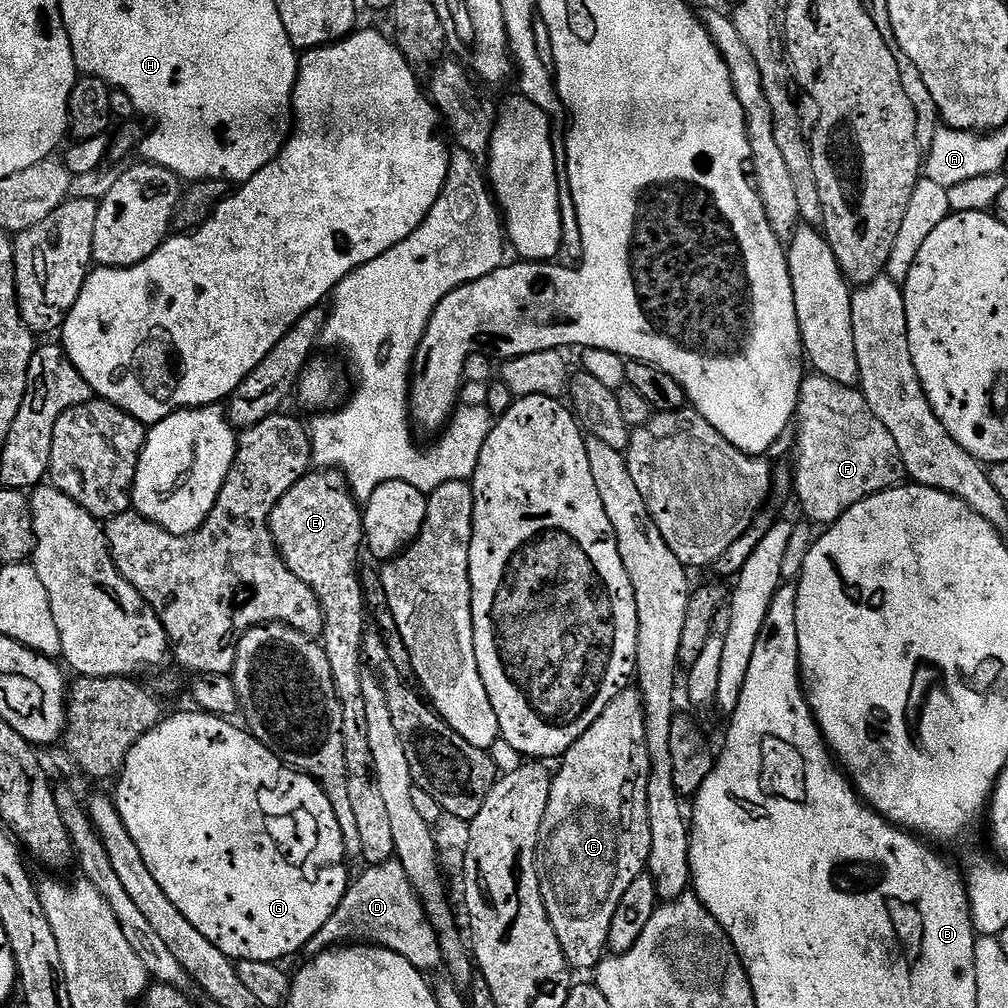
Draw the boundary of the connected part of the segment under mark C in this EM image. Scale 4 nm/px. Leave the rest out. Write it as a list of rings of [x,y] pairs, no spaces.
[[[629,686],[626,690],[622,690],[618,694],[618,698],[614,698],[614,702],[610,702],[610,706],[606,706],[606,710],[602,710],[602,714],[598,714],[598,718],[594,722],[594,726],[590,726],[590,730],[586,730],[586,734],[582,734],[582,738],[578,738],[578,742],[574,742],[574,746],[570,746],[570,750],[565,752],[559,761],[560,769],[555,769],[552,778],[552,789],[550,790],[550,802],[546,802],[546,818],[542,818],[542,826],[540,827],[540,841],[536,847],[536,865],[538,866],[538,878],[540,879],[540,889],[542,890],[542,902],[546,906],[546,914],[550,918],[550,922],[554,926],[554,934],[558,934],[558,942],[562,942],[562,954],[566,954],[569,965],[573,969],[588,968],[595,969],[596,965],[604,959],[608,946],[608,935],[610,934],[610,922],[614,922],[614,910],[618,910],[618,902],[622,902],[622,894],[626,894],[626,890],[630,887],[630,882],[634,882],[634,878],[645,875],[648,867],[648,859],[650,858],[650,814],[646,810],[646,786],[648,785],[648,771],[650,764],[648,762],[648,751],[646,750],[646,726],[644,725],[644,703],[640,697],[639,687]]]

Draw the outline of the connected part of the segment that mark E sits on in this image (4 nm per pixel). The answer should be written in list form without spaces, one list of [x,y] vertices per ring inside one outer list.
[[[312,470],[308,475],[303,476],[302,479],[290,486],[290,490],[286,490],[286,494],[282,494],[282,498],[274,506],[274,510],[268,515],[268,529],[272,535],[272,541],[276,543],[276,549],[280,551],[280,556],[283,557],[288,569],[292,571],[295,576],[302,578],[302,582],[306,582],[306,586],[310,586],[310,590],[314,590],[314,594],[320,603],[320,609],[324,611],[324,630],[322,633],[322,643],[324,646],[324,653],[330,662],[330,670],[334,678],[334,690],[338,694],[338,702],[342,706],[342,742],[346,750],[346,770],[348,771],[348,781],[350,782],[350,803],[356,815],[356,825],[358,825],[358,835],[362,842],[362,860],[365,865],[371,866],[373,864],[385,864],[387,860],[395,857],[396,851],[394,850],[394,834],[390,827],[390,817],[386,810],[386,805],[382,798],[381,792],[378,791],[378,782],[374,774],[374,762],[370,758],[370,737],[368,731],[368,724],[366,723],[366,702],[362,699],[362,678],[365,676],[365,671],[362,668],[362,653],[364,650],[364,633],[366,631],[366,609],[364,607],[364,591],[360,585],[360,552],[362,556],[362,549],[365,547],[364,542],[364,513],[361,505],[358,503],[355,496],[352,495],[352,489],[348,486],[348,477],[342,472],[335,470]]]

